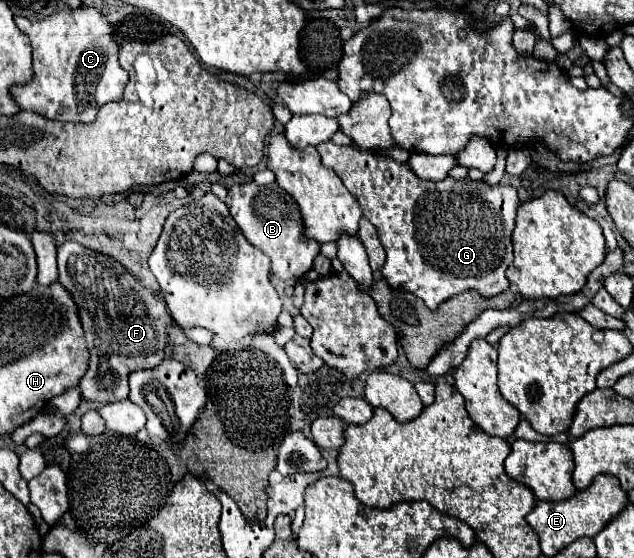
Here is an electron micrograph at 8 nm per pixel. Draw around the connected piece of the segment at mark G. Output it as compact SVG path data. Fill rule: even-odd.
M320 143L318 147L318 153L322 157L322 163L326 167L332 167L340 179L344 181L346 189L356 197L356 201L360 203L362 207L362 213L364 217L370 219L370 223L376 223L376 231L378 231L378 237L386 249L386 263L382 267L382 275L386 277L386 281L390 283L390 287L394 289L400 289L400 291L410 291L414 293L416 297L420 297L430 309L436 309L440 303L444 303L446 299L462 293L462 291L478 291L480 295L486 295L486 297L492 297L492 295L498 295L500 291L508 289L510 287L510 281L506 279L506 269L512 265L512 231L514 231L514 217L516 217L516 209L520 205L520 199L518 199L518 193L512 185L488 185L486 181L476 183L472 179L452 179L452 177L446 177L442 181L424 181L420 179L418 175L414 175L414 171L406 165L406 163L398 163L394 161L392 157L388 155L382 155L382 153L376 153L376 151L368 151L368 149L362 149L362 147L356 147L356 145L350 145L350 147L342 147L342 145L336 145L336 143Z

